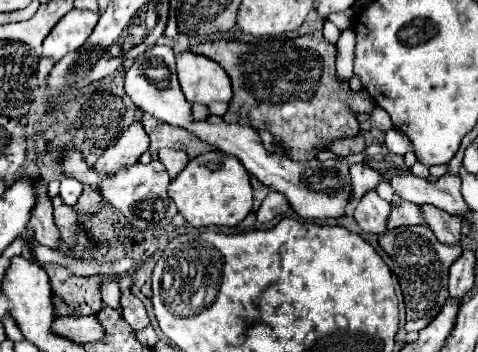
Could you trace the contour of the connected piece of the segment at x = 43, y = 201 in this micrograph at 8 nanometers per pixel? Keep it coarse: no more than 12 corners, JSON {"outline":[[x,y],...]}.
{"outline":[[46,180],[36,182],[38,202],[28,226],[46,248],[58,250],[62,240],[52,220]]}

